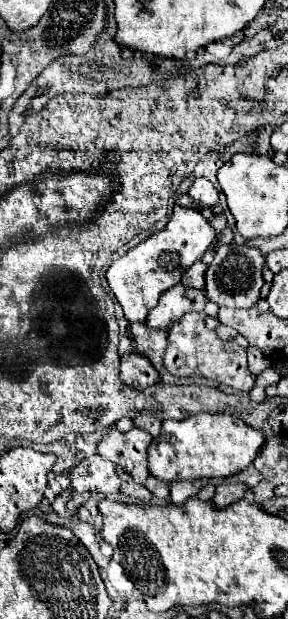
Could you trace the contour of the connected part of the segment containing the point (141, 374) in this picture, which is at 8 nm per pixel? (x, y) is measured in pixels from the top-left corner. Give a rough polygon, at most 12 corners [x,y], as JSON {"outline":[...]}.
{"outline":[[142,354],[120,358],[120,380],[144,390],[156,384],[152,362]]}

